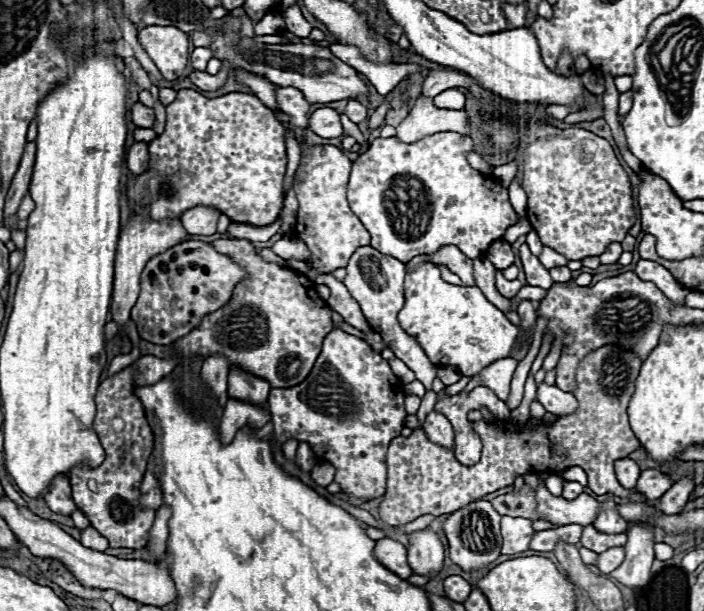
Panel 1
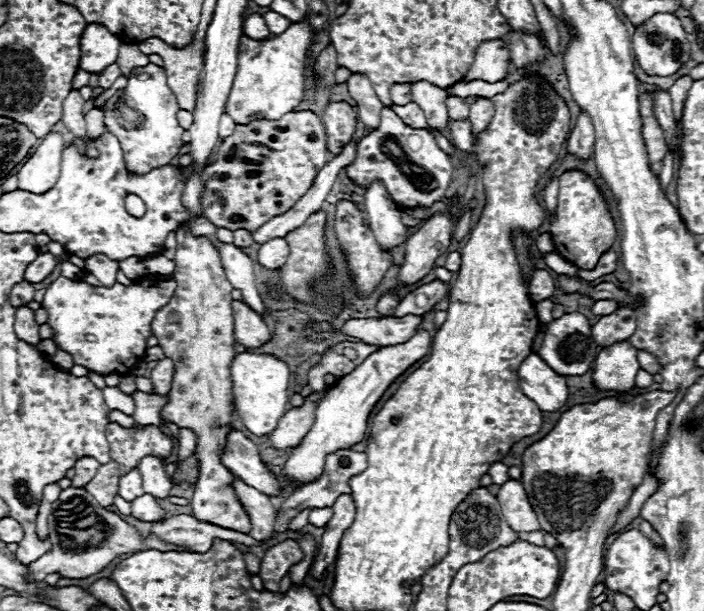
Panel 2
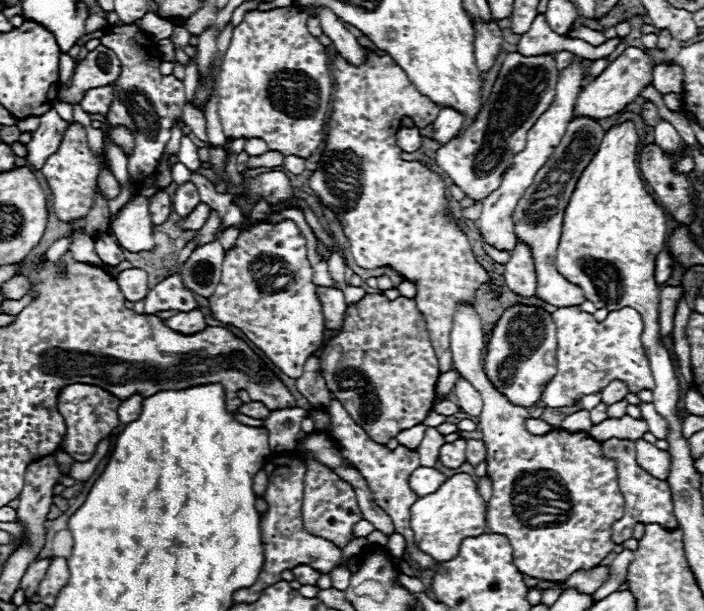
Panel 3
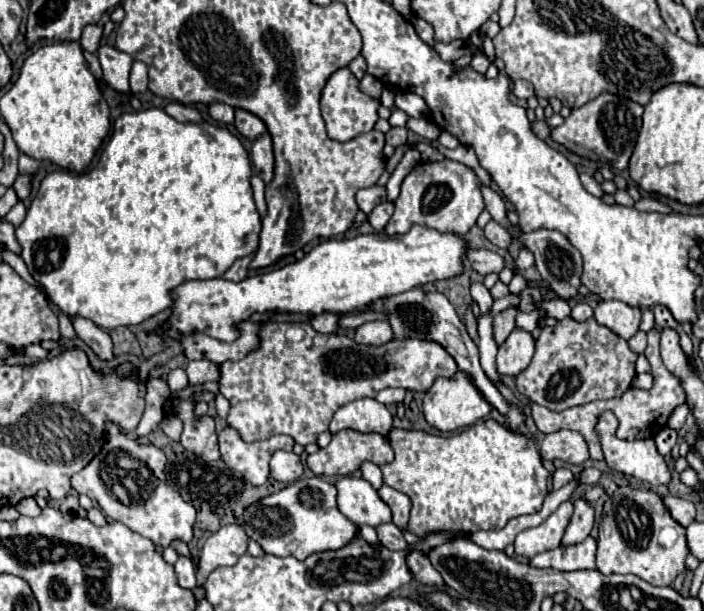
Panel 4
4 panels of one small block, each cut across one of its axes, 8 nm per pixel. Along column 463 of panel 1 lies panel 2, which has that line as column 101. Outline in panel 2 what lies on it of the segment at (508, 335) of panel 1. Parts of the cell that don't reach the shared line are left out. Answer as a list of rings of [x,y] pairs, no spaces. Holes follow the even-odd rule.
[[[144,276],[140,280],[134,280],[132,284],[120,284],[114,282],[110,288],[106,286],[92,286],[82,280],[70,280],[70,278],[56,278],[44,294],[42,308],[48,312],[48,326],[54,332],[54,342],[60,350],[74,356],[74,360],[80,360],[76,364],[88,366],[94,372],[106,376],[106,374],[126,374],[130,372],[146,352],[146,338],[152,334],[152,318],[156,310],[160,310],[168,300],[174,296],[176,282],[174,280],[160,280],[158,276]],[[90,334],[92,340],[86,340],[84,336]]]

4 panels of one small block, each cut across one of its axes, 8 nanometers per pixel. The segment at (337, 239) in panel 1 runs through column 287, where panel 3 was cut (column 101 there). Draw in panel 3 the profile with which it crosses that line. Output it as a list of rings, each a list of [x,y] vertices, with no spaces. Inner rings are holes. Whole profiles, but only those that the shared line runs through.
[[[80,230],[74,232],[74,236],[76,236],[76,240],[74,240],[72,246],[68,248],[68,250],[72,252],[72,256],[74,256],[78,262],[102,266],[102,260],[98,258],[98,254],[96,254],[96,250],[94,250],[94,238],[84,236]]]

